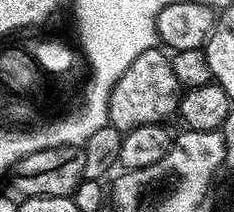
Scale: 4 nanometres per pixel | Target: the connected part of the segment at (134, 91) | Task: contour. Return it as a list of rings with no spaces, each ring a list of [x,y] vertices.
[[[161,48],[145,50],[135,56],[135,60],[120,76],[110,94],[109,125],[124,132],[143,124],[168,123],[168,118],[178,113],[182,93],[179,80],[175,80],[172,57]]]

